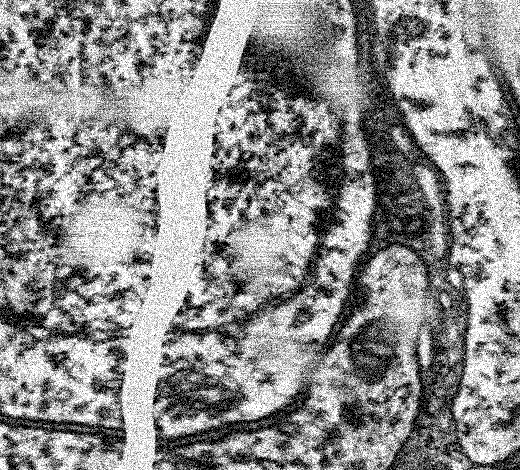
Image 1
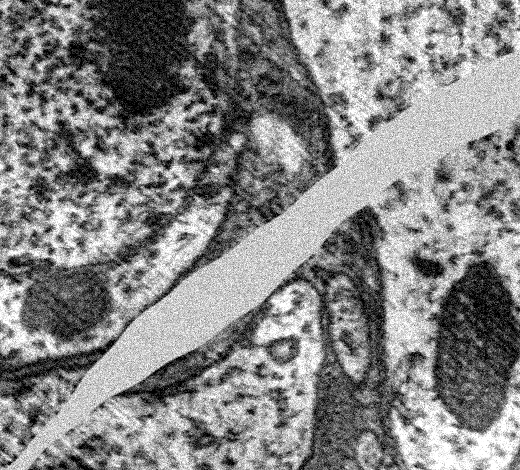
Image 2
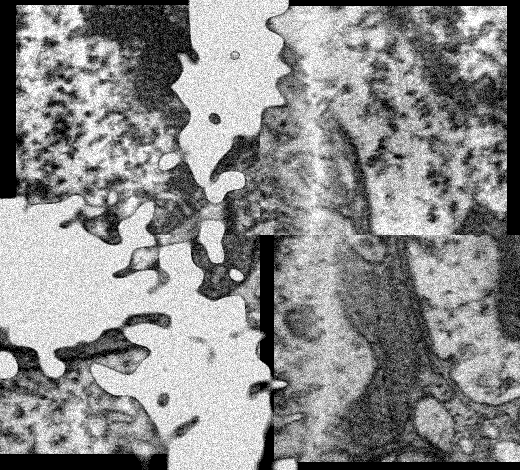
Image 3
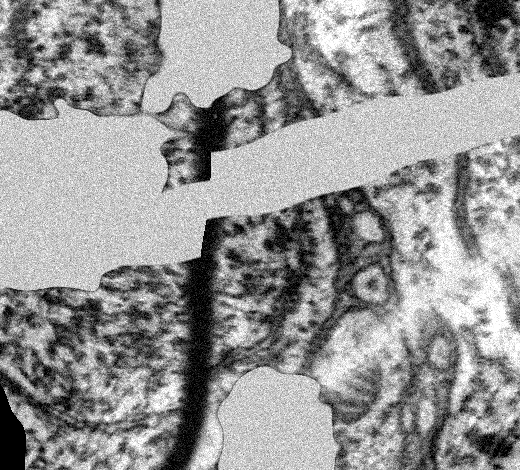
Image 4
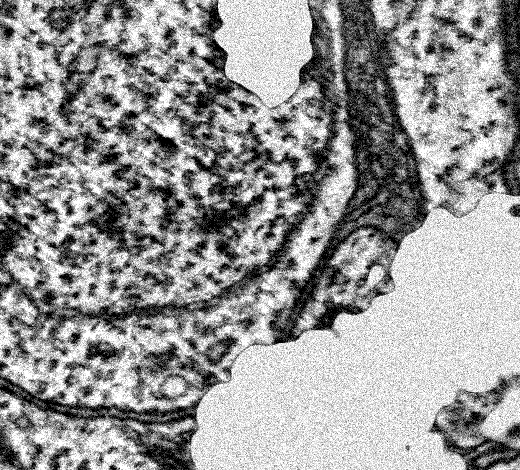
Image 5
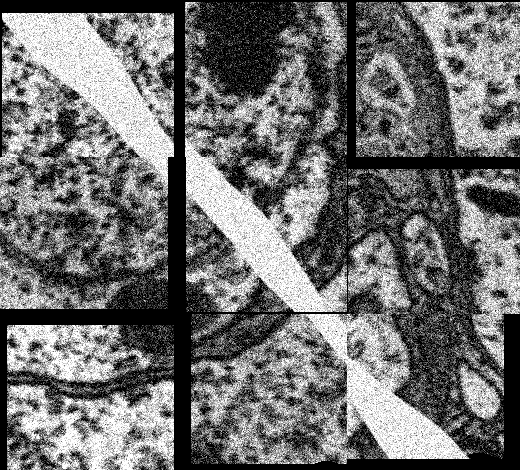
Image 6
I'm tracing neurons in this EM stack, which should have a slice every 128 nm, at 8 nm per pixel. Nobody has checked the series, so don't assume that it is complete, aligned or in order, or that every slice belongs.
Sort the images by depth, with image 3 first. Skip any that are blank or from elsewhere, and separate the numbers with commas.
3, 6, 2, 5, 1, 4

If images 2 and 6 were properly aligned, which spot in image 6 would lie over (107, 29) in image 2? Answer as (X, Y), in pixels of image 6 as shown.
(211, 22)

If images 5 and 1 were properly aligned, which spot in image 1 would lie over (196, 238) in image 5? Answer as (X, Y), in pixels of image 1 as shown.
(208, 257)

